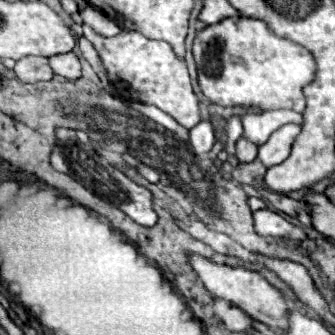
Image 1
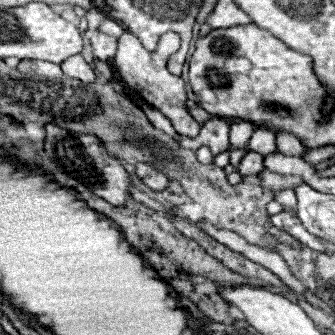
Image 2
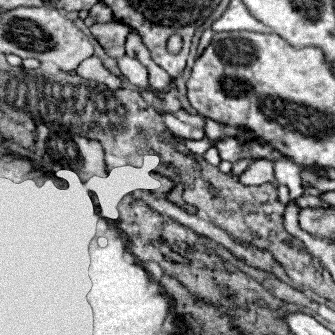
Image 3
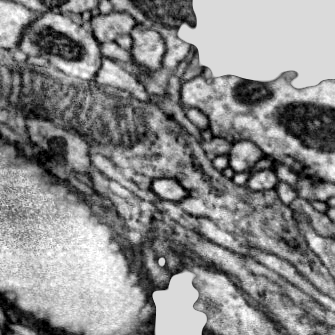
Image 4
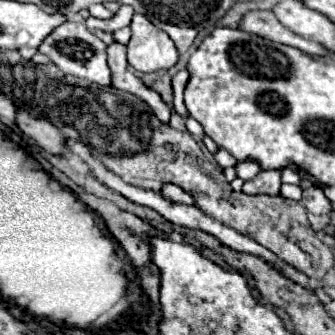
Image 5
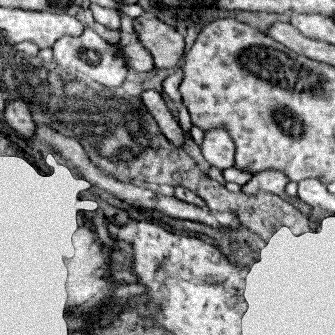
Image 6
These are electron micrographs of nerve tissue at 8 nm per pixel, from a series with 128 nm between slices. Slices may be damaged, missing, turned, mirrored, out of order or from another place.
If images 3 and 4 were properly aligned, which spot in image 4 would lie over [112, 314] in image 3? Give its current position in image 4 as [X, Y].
[112, 314]

